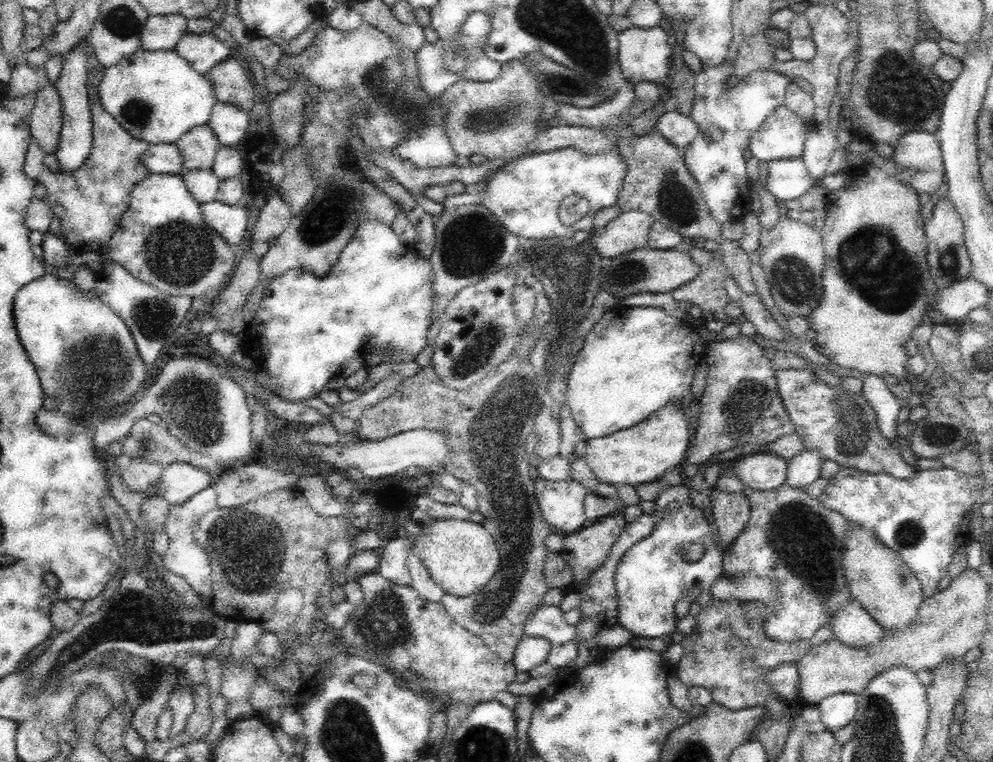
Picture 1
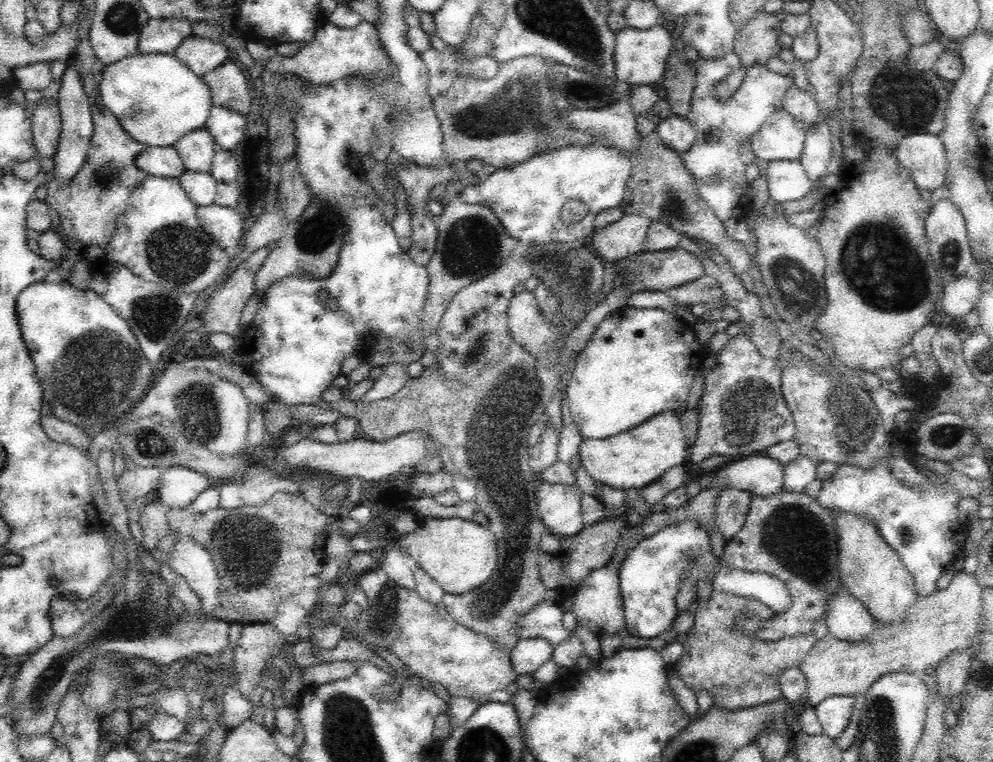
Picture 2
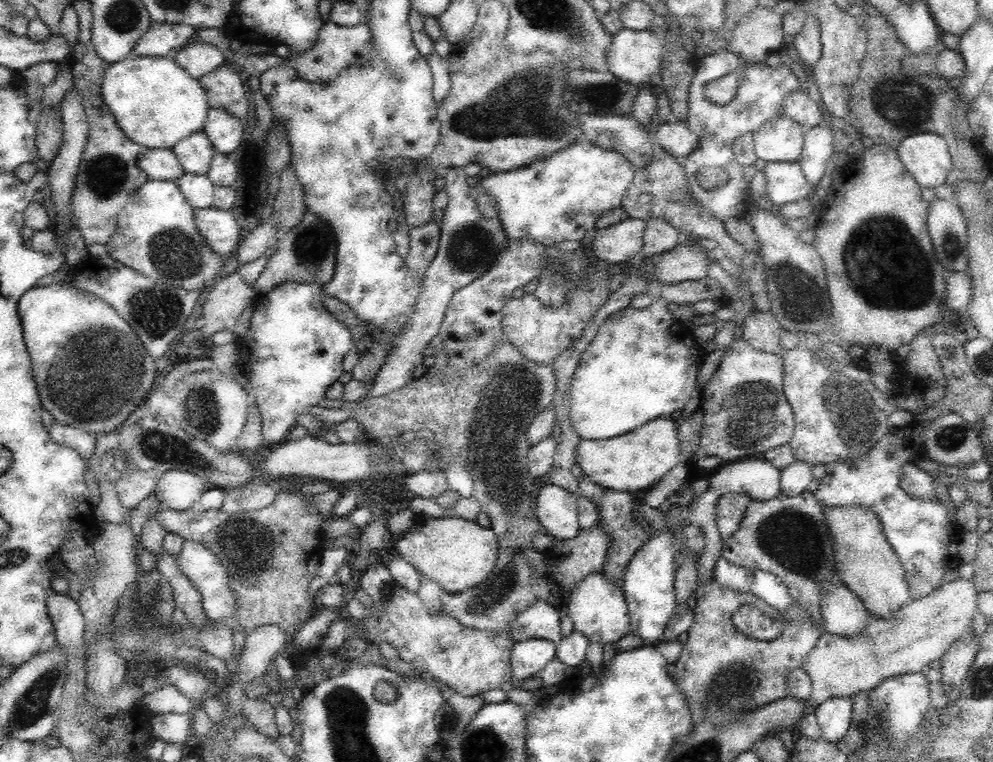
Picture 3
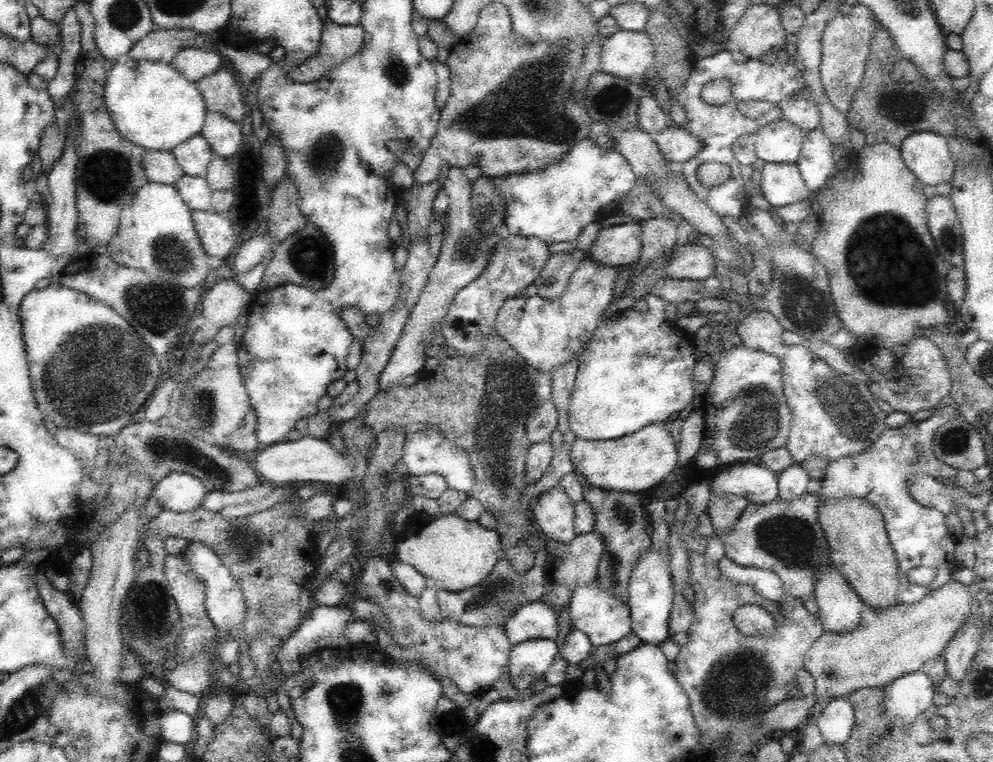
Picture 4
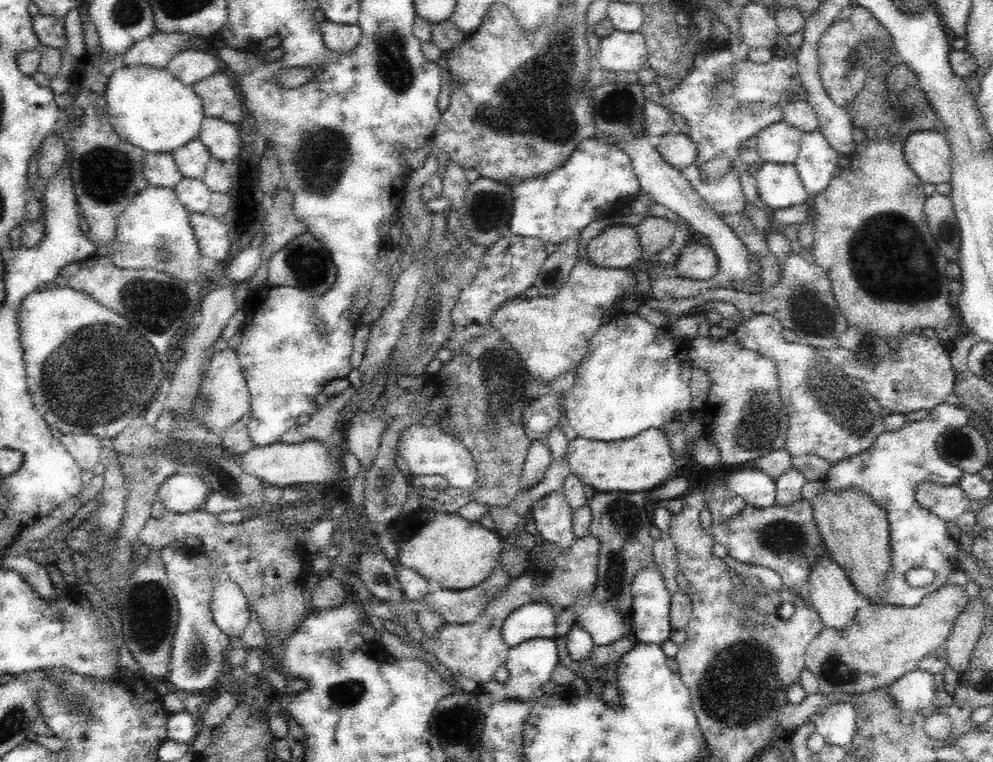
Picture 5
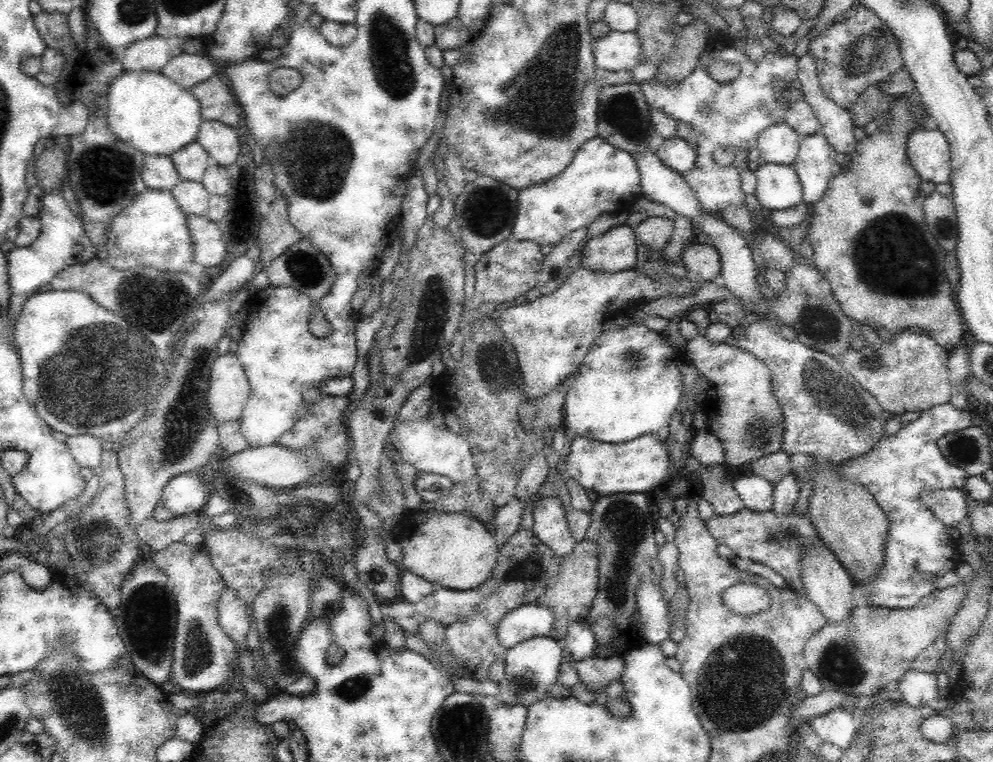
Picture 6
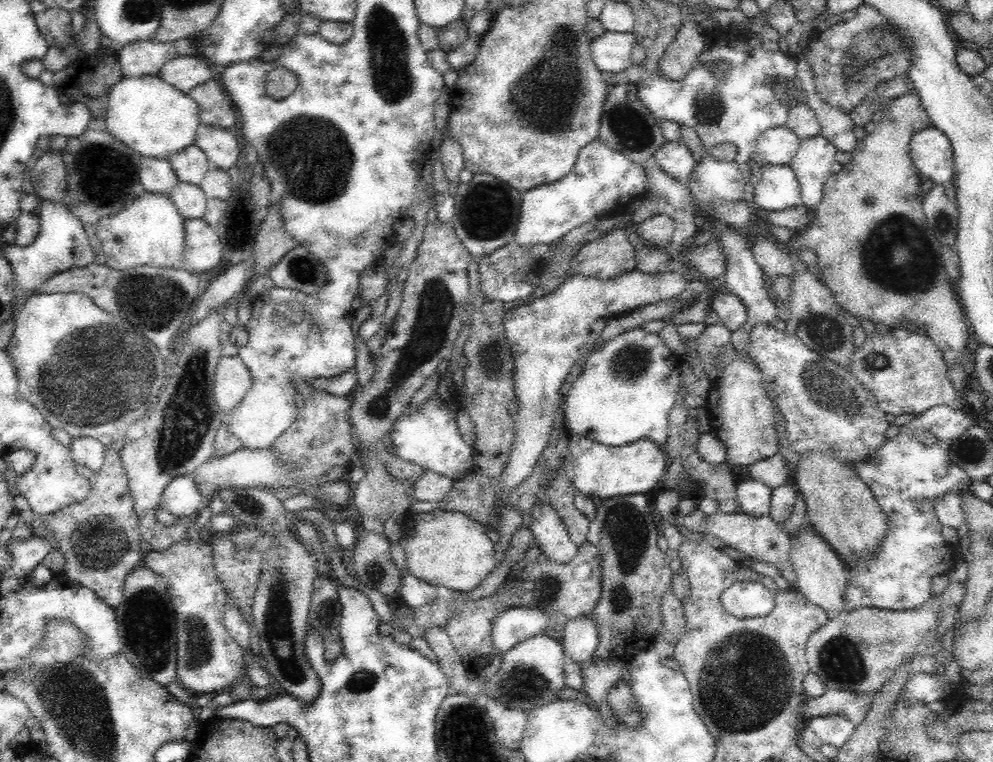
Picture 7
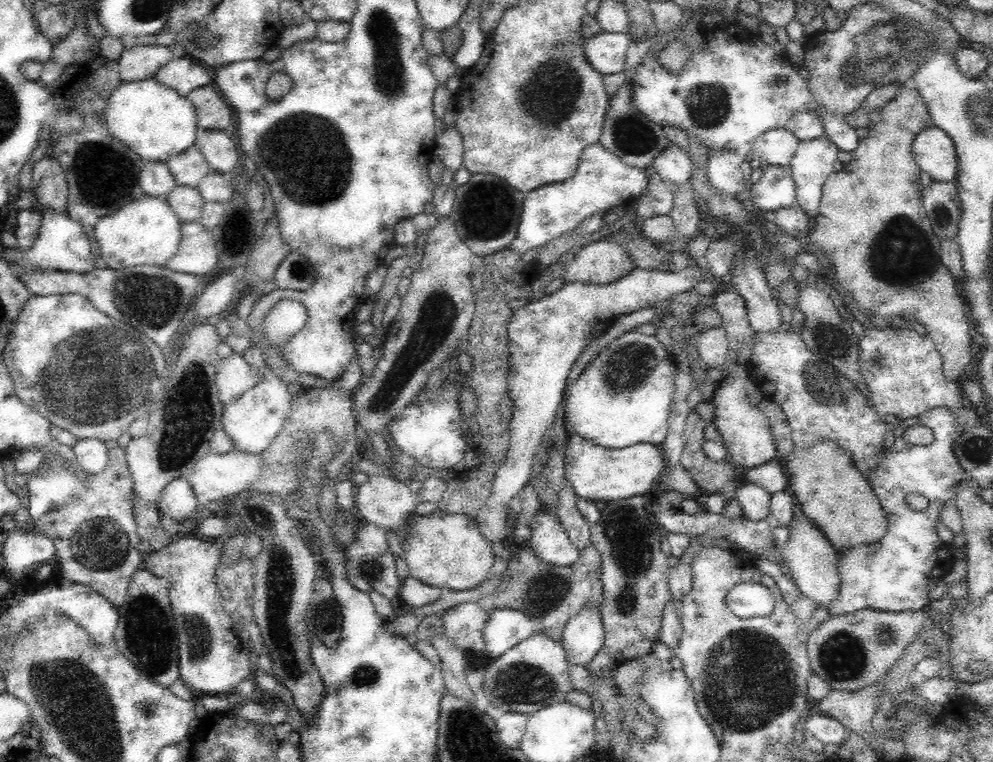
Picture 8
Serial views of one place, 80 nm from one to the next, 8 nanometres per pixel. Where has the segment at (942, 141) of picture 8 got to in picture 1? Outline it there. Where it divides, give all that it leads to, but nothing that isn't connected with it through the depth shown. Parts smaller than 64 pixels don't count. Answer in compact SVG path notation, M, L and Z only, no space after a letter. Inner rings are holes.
M907 132L900 137L900 142L894 147L892 159L899 169L911 169L910 184L916 192L926 192L934 195L945 178L945 168L939 138L931 132Z

